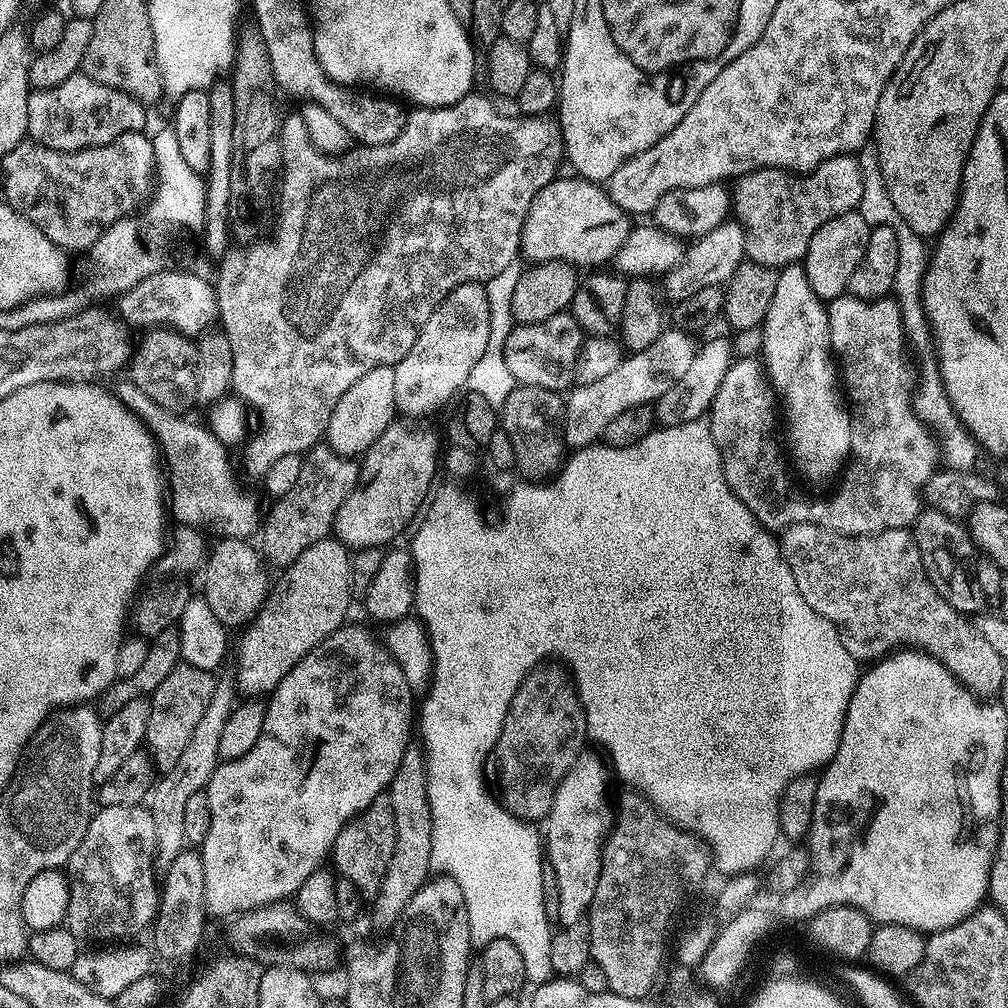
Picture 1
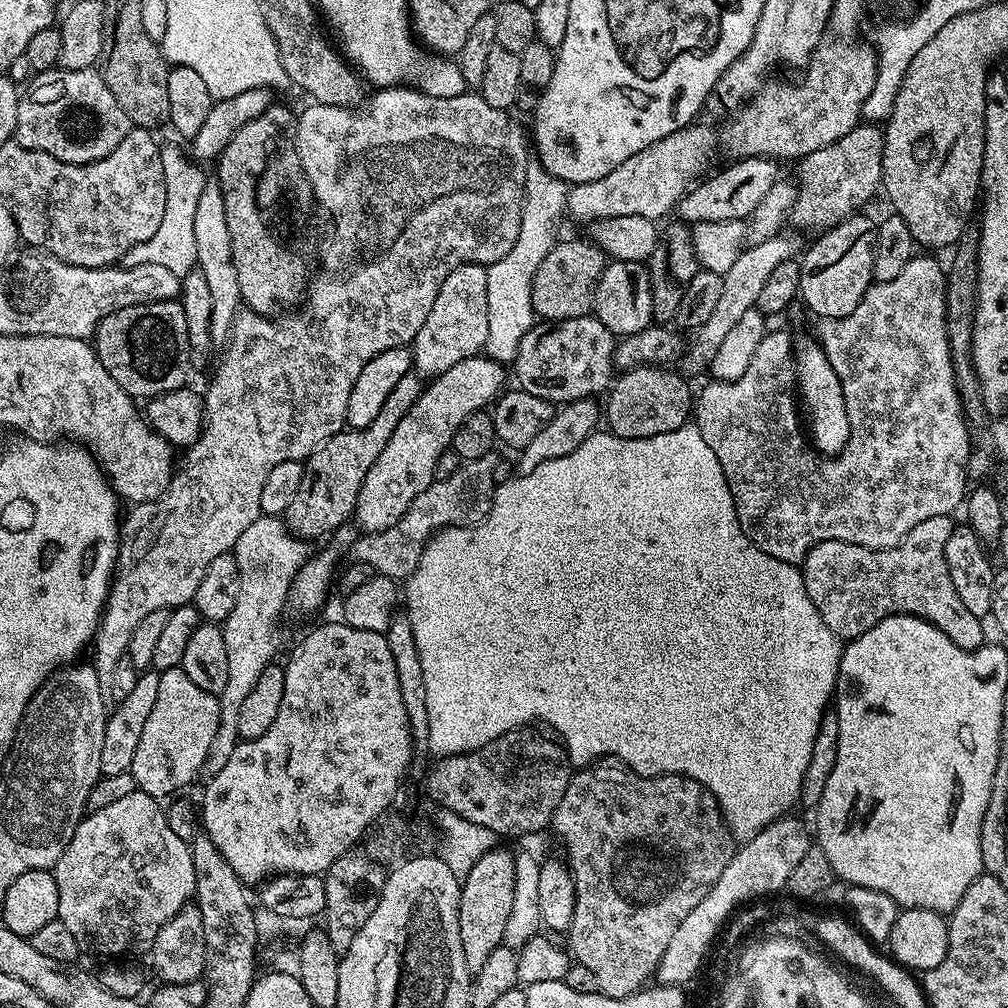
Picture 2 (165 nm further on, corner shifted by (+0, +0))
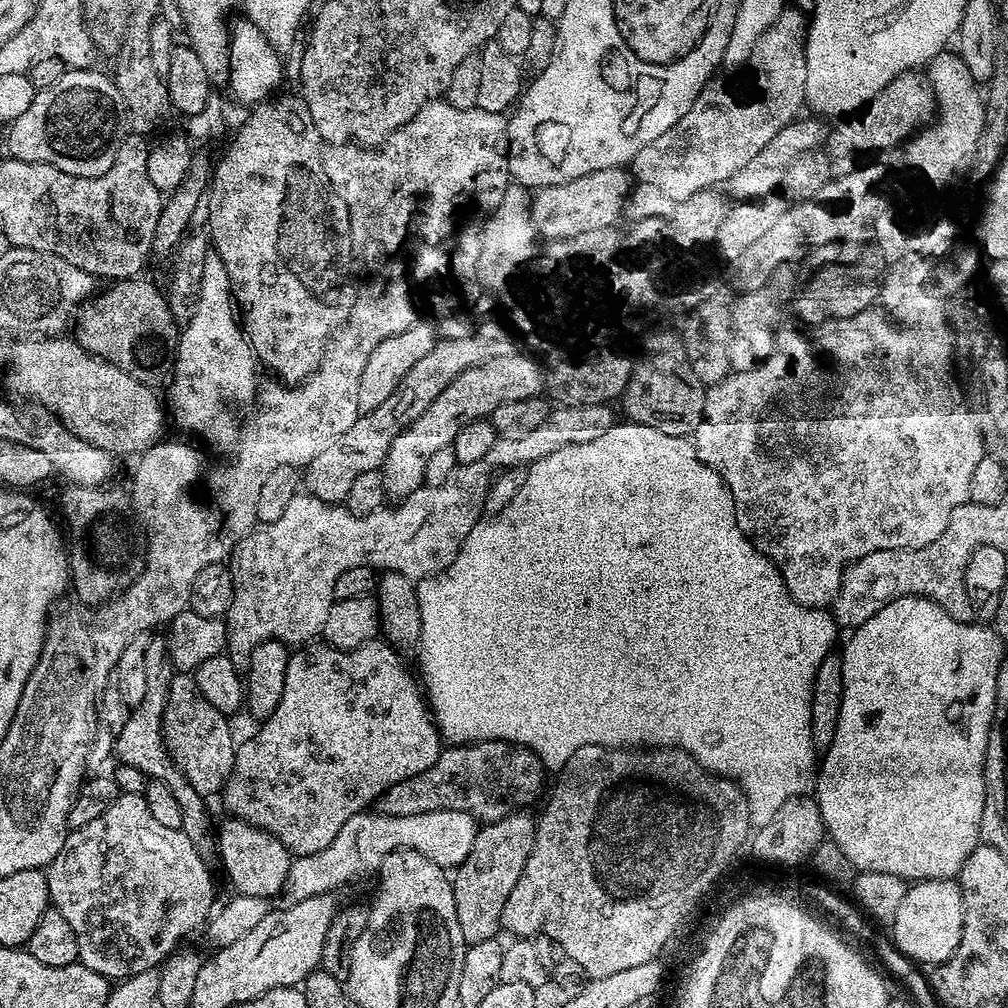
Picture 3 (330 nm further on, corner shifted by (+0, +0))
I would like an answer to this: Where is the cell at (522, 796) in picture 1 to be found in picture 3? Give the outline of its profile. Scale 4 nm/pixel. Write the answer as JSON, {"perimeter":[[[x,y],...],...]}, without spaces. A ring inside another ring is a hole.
{"perimeter":[[[507,740],[457,744],[445,747],[430,770],[422,770],[422,774],[414,774],[414,778],[390,786],[390,790],[376,800],[374,808],[383,816],[462,810],[462,814],[470,814],[477,822],[489,824],[511,812],[527,809],[527,804],[536,799],[539,801],[546,792],[544,775],[545,766],[535,752],[509,744]]]}

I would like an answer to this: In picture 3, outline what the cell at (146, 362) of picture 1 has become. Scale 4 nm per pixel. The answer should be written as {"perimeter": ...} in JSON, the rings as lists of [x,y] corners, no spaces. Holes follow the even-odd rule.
{"perimeter":[[[144,279],[109,283],[108,292],[101,291],[95,298],[79,305],[74,316],[74,338],[91,356],[118,366],[118,370],[130,374],[130,378],[138,382],[157,386],[171,377],[182,328],[174,314],[170,314],[167,295]]]}

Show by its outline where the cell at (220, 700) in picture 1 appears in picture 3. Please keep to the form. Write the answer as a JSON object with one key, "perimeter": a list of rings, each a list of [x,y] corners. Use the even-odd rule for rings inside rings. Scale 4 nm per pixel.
{"perimeter":[[[595,404],[594,406],[570,406],[569,408],[562,408],[559,406],[553,407],[551,409],[548,420],[546,422],[542,422],[542,426],[537,426],[537,428],[533,430],[531,434],[526,434],[526,438],[518,438],[517,440],[501,440],[497,438],[497,440],[494,442],[494,446],[490,449],[490,451],[486,453],[486,458],[478,458],[478,462],[470,462],[469,464],[457,464],[456,469],[454,470],[454,474],[450,474],[450,478],[446,478],[446,482],[442,482],[442,486],[438,486],[437,488],[422,486],[418,490],[414,490],[414,494],[410,494],[404,500],[401,500],[395,506],[392,506],[396,508],[391,508],[391,506],[385,506],[383,508],[378,509],[377,512],[365,511],[363,513],[364,516],[355,516],[354,513],[347,512],[346,510],[347,507],[337,506],[334,504],[327,504],[326,502],[322,502],[316,496],[311,494],[297,494],[297,496],[294,498],[294,502],[290,502],[290,506],[286,506],[286,511],[282,513],[282,518],[278,518],[278,522],[270,522],[269,524],[260,524],[259,526],[253,528],[252,531],[249,532],[248,535],[245,536],[243,540],[241,540],[240,545],[238,545],[236,551],[233,552],[230,557],[230,567],[232,569],[232,577],[234,578],[234,598],[232,599],[232,605],[230,606],[230,610],[228,611],[228,615],[226,617],[226,623],[228,625],[228,647],[226,649],[226,655],[228,655],[229,658],[231,658],[236,668],[244,670],[247,669],[248,667],[248,663],[250,662],[250,658],[252,657],[252,651],[256,649],[256,647],[258,647],[259,644],[261,644],[262,642],[266,642],[267,640],[281,640],[283,644],[289,646],[304,646],[307,645],[309,642],[315,641],[317,637],[319,637],[321,633],[323,633],[324,627],[326,626],[326,614],[330,614],[332,605],[336,600],[336,595],[334,594],[334,582],[338,582],[338,577],[341,576],[345,572],[345,570],[350,570],[350,566],[362,566],[363,564],[366,564],[368,565],[369,568],[374,568],[377,570],[387,570],[389,572],[397,572],[398,574],[406,574],[407,576],[410,577],[411,580],[417,582],[423,580],[425,576],[435,576],[437,572],[446,571],[446,569],[448,569],[448,567],[450,566],[450,562],[454,562],[454,558],[458,558],[458,550],[462,546],[462,542],[466,542],[466,534],[470,534],[470,530],[474,530],[474,526],[476,525],[476,523],[478,523],[479,520],[481,520],[481,518],[485,515],[484,499],[487,496],[489,484],[491,484],[493,481],[492,472],[494,470],[496,470],[499,467],[504,467],[508,469],[511,466],[513,466],[514,462],[517,465],[527,466],[529,464],[533,464],[533,462],[538,458],[546,458],[550,454],[554,454],[554,450],[562,450],[562,446],[570,446],[571,444],[581,444],[582,442],[594,442],[594,438],[602,438],[602,434],[606,434],[606,430],[610,430],[614,423],[614,417],[612,417],[612,412],[611,412],[612,410],[613,409],[606,404]]]}

